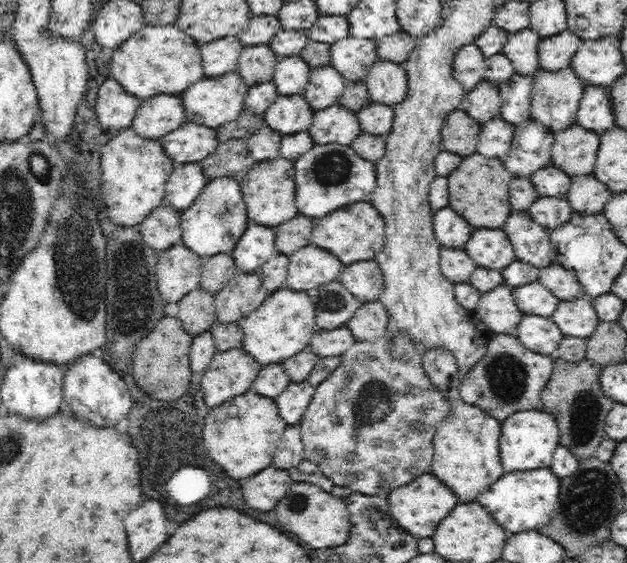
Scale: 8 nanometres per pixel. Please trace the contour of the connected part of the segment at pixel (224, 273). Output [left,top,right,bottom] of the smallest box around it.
[199,253,239,294]

